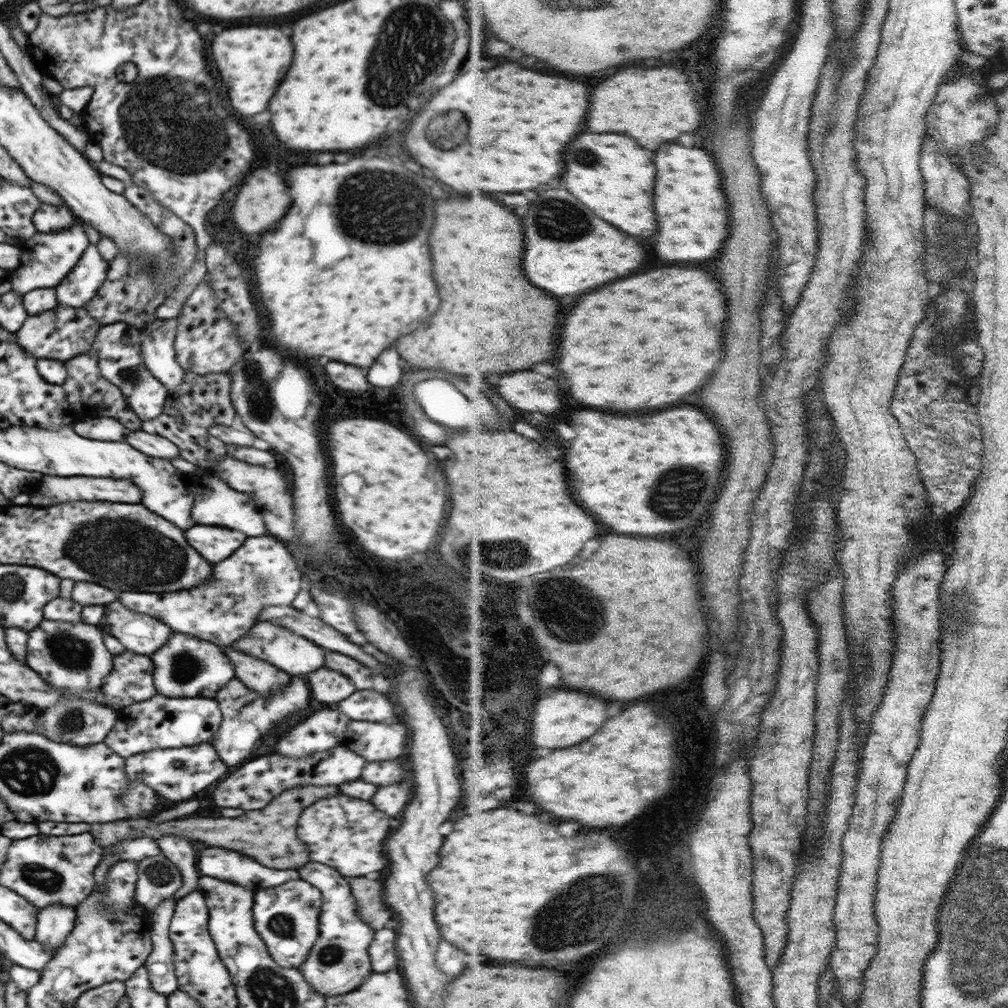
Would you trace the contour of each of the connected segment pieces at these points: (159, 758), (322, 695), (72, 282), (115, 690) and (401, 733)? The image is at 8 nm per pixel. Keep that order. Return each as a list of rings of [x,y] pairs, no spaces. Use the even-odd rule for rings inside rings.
[[[198,744],[198,746],[186,746],[186,748],[174,748],[174,750],[152,750],[146,754],[138,754],[126,760],[124,766],[126,776],[136,784],[146,784],[160,796],[168,800],[188,800],[194,798],[198,792],[206,790],[210,784],[222,781],[228,774],[228,766],[222,762],[217,750],[210,744]]]
[[[326,668],[308,674],[308,684],[312,696],[324,704],[336,704],[354,692],[354,684],[344,674]]]
[[[91,244],[65,280],[54,288],[57,303],[72,308],[84,307],[106,280],[108,269],[109,263],[102,258],[97,245]]]
[[[132,652],[114,656],[114,668],[101,688],[106,704],[118,710],[152,698],[157,693],[152,672],[154,664],[148,656]]]
[[[350,722],[344,733],[342,746],[364,756],[368,762],[394,760],[406,752],[410,732],[404,724],[378,722]]]

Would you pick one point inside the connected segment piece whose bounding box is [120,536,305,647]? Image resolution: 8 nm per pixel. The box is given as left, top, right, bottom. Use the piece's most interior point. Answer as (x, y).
(261, 572)

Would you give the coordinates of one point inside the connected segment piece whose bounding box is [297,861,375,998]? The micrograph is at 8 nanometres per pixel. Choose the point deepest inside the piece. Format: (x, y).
(338, 962)

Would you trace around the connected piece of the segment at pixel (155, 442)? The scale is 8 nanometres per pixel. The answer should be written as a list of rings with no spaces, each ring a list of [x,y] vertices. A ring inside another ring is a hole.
[[[140,429],[128,432],[125,438],[130,446],[140,450],[143,454],[148,454],[148,457],[171,460],[179,456],[178,447],[156,433],[150,434]]]

